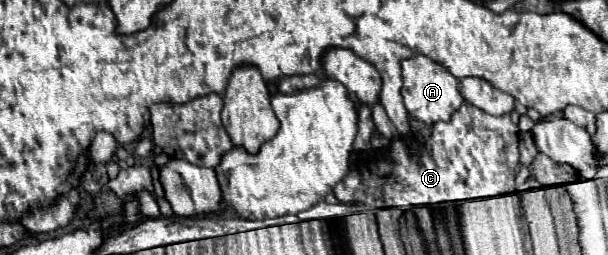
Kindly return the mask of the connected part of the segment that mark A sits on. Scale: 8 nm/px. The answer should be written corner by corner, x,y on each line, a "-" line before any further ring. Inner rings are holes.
424,54
402,60
402,100
410,118
416,118
426,124
436,124
440,120
448,120
452,112
460,108
464,98
458,92
458,78
454,78
446,68
436,64

